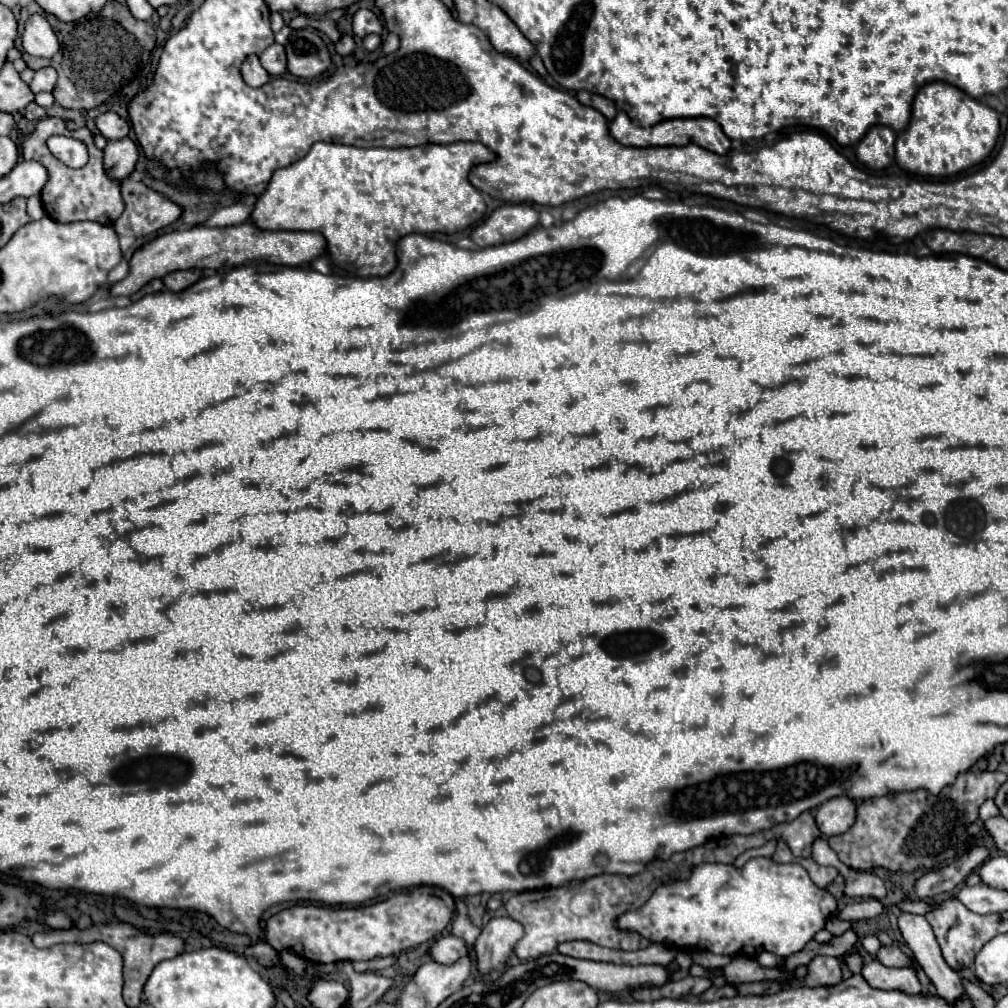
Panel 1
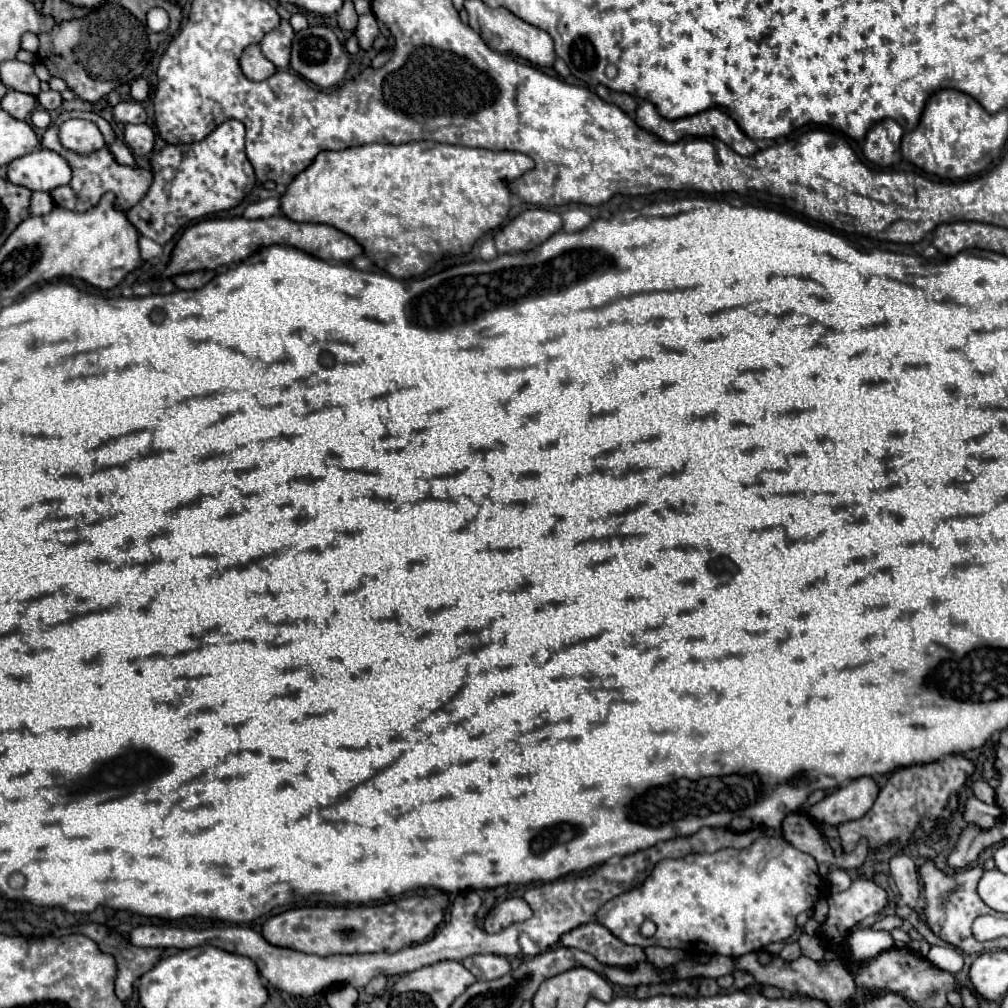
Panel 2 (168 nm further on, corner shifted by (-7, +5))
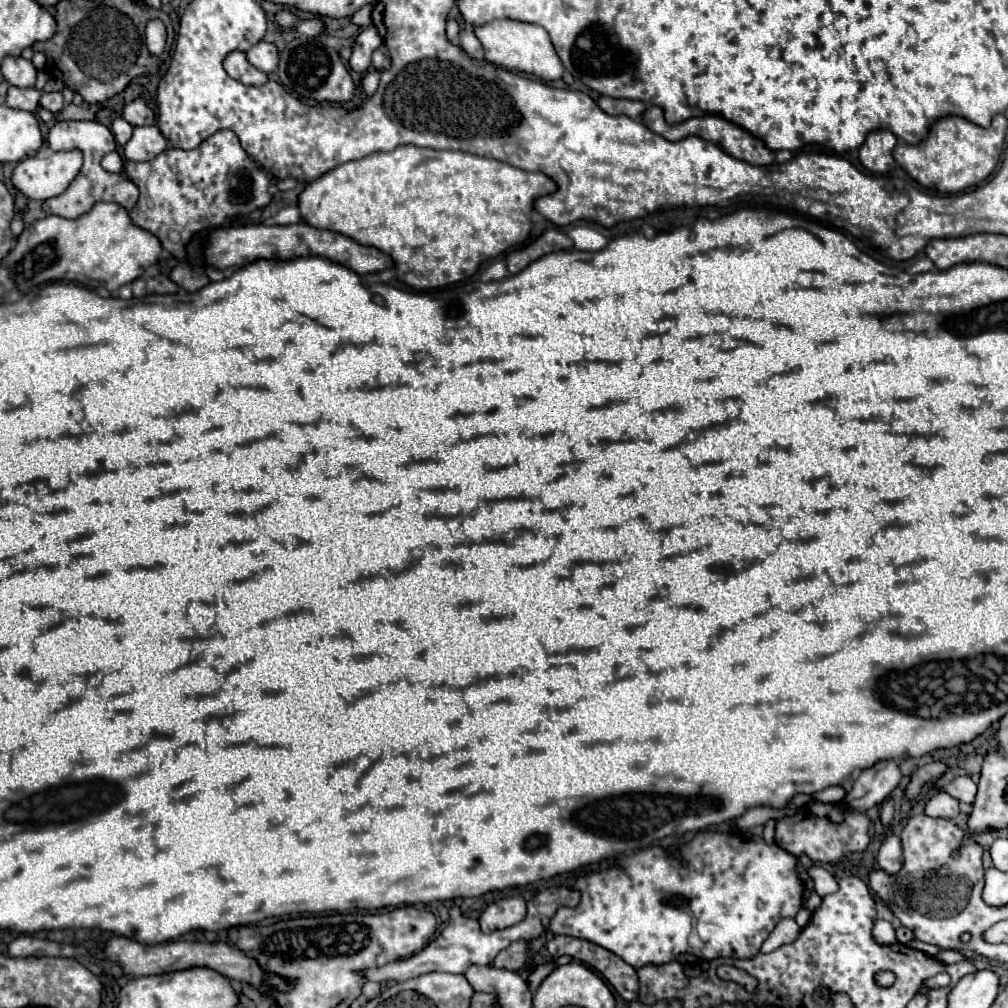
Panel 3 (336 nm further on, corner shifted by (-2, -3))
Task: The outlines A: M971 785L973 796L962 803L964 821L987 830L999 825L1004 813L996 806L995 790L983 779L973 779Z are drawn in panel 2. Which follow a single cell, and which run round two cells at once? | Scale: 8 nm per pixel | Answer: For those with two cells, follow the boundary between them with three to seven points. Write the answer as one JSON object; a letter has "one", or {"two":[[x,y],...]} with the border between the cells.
{"A":{"two":[[973,796],[984,802],[995,804]]}}

